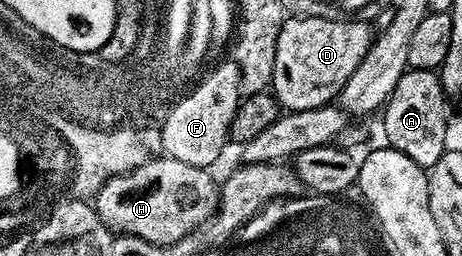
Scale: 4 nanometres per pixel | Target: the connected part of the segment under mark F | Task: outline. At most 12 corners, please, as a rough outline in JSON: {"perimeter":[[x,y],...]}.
{"perimeter":[[238,65],[201,75],[161,153],[210,168],[243,97]]}

